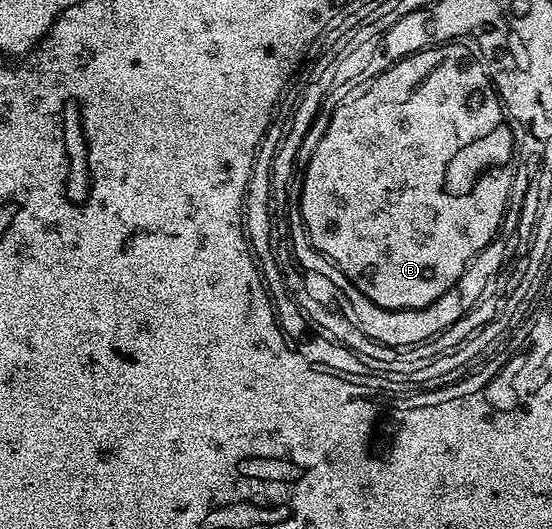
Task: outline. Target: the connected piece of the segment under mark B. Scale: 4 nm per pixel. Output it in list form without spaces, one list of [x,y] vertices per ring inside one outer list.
[[[439,57],[409,63],[398,59],[365,83],[359,93],[345,99],[348,100],[333,109],[332,116],[328,119],[328,128],[318,135],[316,148],[308,159],[308,170],[304,173],[300,217],[304,221],[308,240],[374,305],[384,307],[387,311],[417,311],[419,307],[429,307],[464,276],[468,264],[496,238],[500,224],[504,222],[518,162],[516,127],[510,125],[506,117],[500,94],[484,87],[484,82],[479,79],[474,64],[470,61],[462,65],[449,65],[445,59]]]

